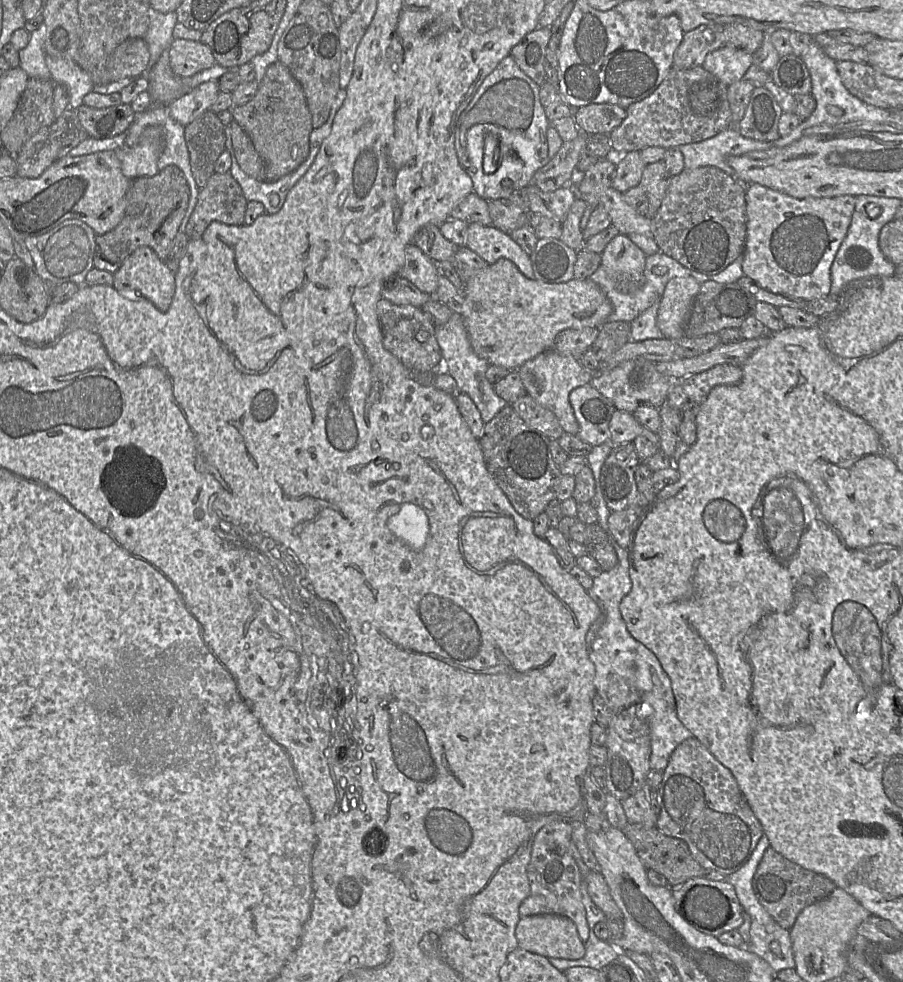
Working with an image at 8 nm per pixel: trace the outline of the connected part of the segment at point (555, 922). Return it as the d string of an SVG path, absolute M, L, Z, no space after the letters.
M542 914L520 918L515 936L518 948L546 958L578 960L585 955L574 922L560 915Z

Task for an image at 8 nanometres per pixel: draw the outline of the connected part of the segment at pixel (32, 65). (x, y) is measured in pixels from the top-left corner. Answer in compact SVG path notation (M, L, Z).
M42 23L30 34L28 45L19 51L20 67L30 78L51 79L44 50L46 25Z

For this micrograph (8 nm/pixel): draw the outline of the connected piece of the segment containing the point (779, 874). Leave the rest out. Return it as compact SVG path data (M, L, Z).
M771 846L764 852L753 877L753 889L759 902L775 921L787 930L791 930L804 908L826 898L835 888L835 883L826 876L786 859Z

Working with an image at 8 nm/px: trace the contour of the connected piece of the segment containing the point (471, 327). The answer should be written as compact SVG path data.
M505 258L488 264L465 285L463 322L474 352L490 365L516 370L528 360L554 347L558 333L565 329L580 330L586 327L599 328L608 321L613 311L612 304L603 290L588 279L571 279L562 283L547 283L527 278L518 267Z

